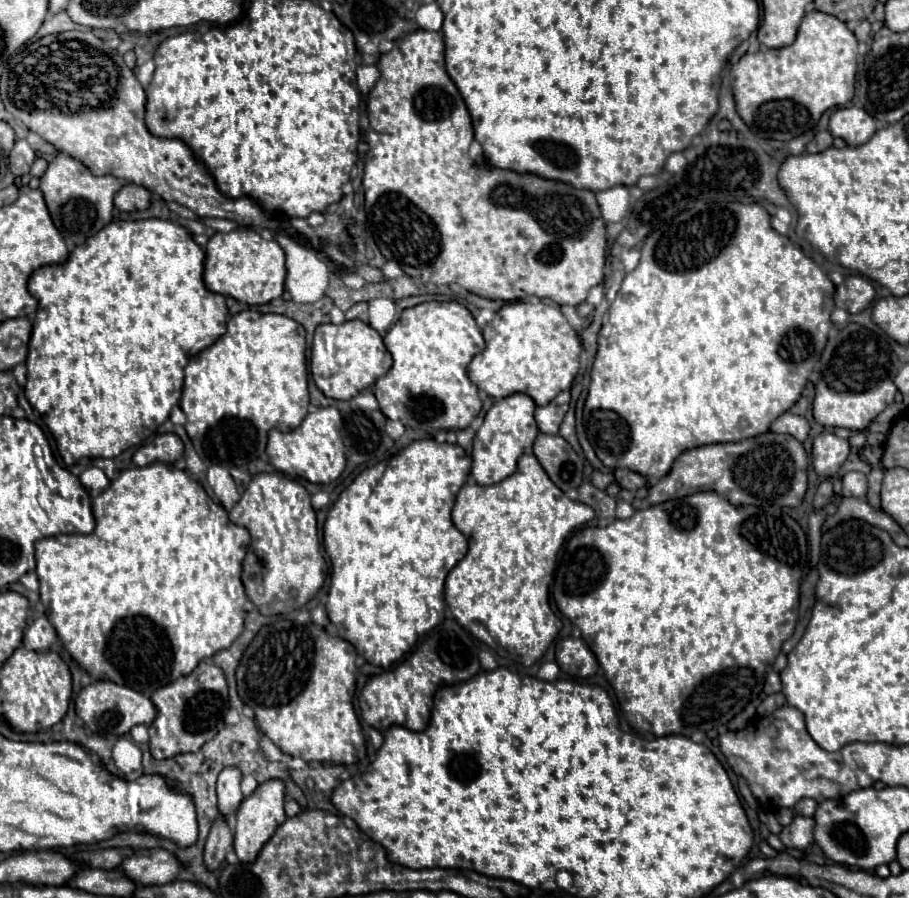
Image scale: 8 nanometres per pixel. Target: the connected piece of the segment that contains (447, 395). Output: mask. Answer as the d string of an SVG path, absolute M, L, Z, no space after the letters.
M430 301L404 309L398 323L386 333L384 345L392 353L394 365L374 383L372 391L388 419L400 421L414 431L458 431L466 429L480 413L478 387L468 379L466 367L486 345L472 313L464 305Z

